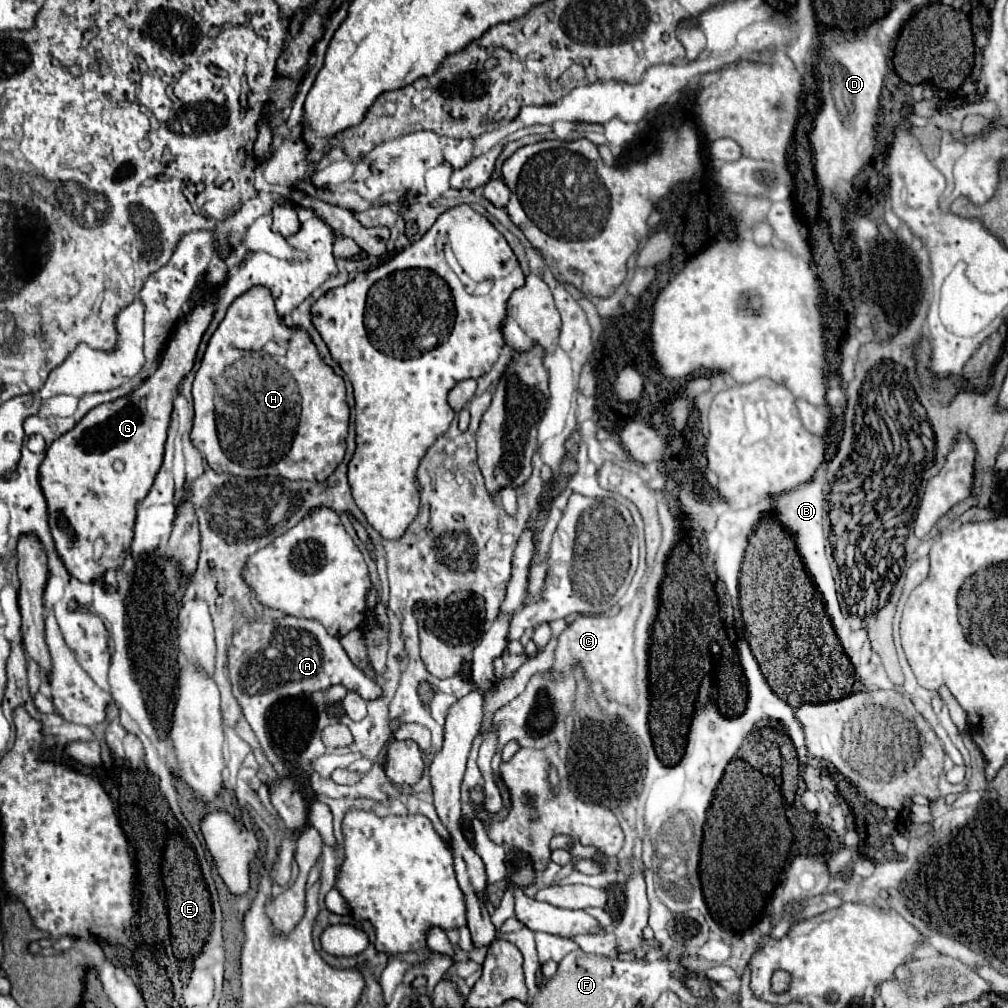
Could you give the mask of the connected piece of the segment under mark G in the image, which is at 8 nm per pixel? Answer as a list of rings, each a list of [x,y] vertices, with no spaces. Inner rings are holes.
[[[201,287],[201,291],[203,295],[197,297],[195,307],[187,315],[185,323],[179,325],[175,339],[167,345],[167,351],[163,353],[157,371],[147,381],[143,381],[133,393],[89,411],[71,431],[67,431],[57,441],[53,441],[53,445],[47,449],[47,457],[39,467],[39,483],[47,499],[49,527],[55,543],[55,551],[63,561],[67,573],[81,583],[93,583],[103,579],[107,571],[115,571],[123,567],[125,557],[129,555],[133,541],[133,525],[137,517],[137,503],[149,493],[153,479],[163,461],[173,399],[177,395],[181,379],[193,367],[199,341],[215,311],[217,293],[207,295],[205,287]],[[115,463],[121,463],[121,469],[115,469]]]

